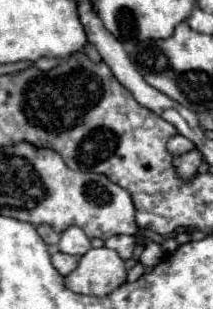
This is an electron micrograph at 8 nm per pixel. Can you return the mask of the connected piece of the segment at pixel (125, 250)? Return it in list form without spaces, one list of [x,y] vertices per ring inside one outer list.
[[[115,235],[115,237],[111,237],[111,239],[105,241],[105,247],[115,249],[123,259],[129,259],[133,255],[137,239],[139,239],[137,235]]]

